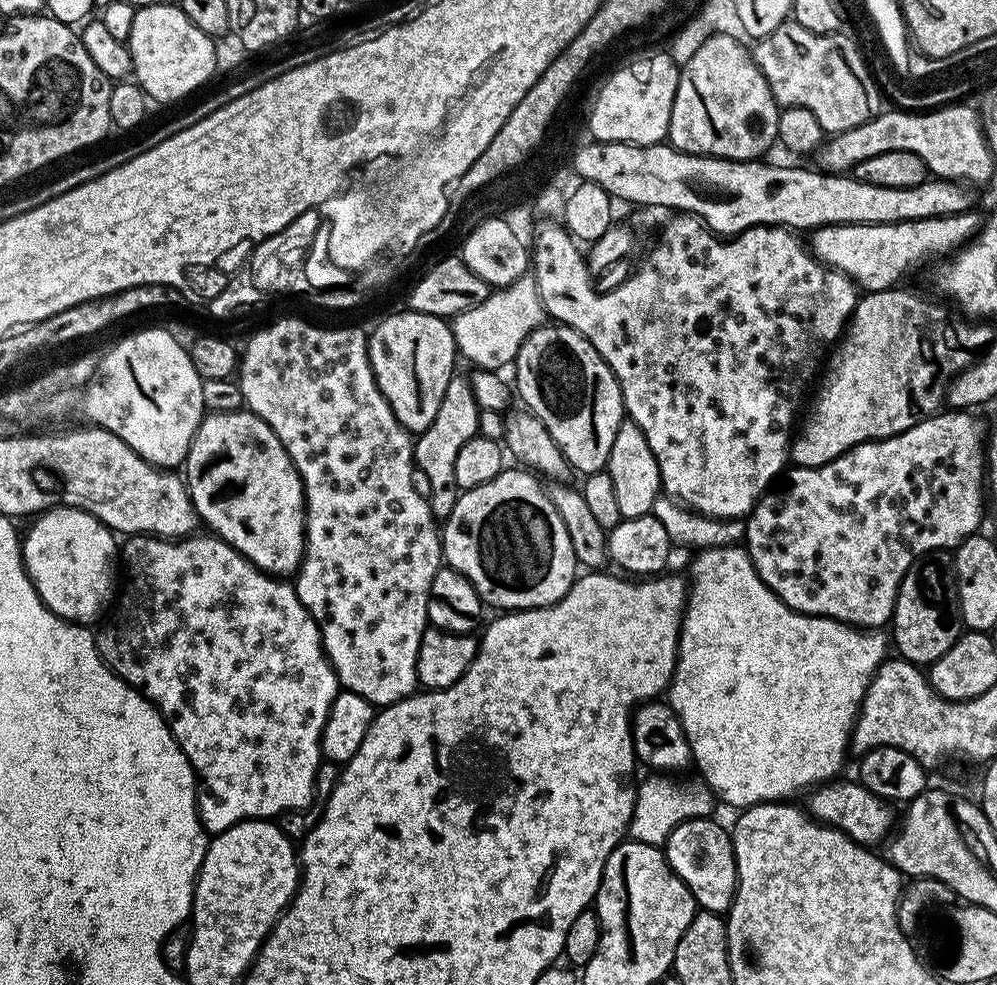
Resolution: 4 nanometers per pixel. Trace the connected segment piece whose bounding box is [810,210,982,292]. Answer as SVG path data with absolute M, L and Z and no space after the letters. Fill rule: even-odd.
M969 210L958 215L940 216L938 219L907 220L896 224L831 224L811 233L810 251L821 264L847 274L861 291L877 292L897 285L902 274L922 260L934 256L946 256L971 241L981 227L981 217Z

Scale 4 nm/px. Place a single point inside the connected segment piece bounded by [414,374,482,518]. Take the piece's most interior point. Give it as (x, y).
(458, 420)

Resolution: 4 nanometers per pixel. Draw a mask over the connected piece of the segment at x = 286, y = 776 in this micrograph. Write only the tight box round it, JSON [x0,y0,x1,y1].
[95,534,338,834]

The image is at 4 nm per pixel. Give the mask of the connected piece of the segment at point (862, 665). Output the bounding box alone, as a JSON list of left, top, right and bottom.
[666,544,889,810]

